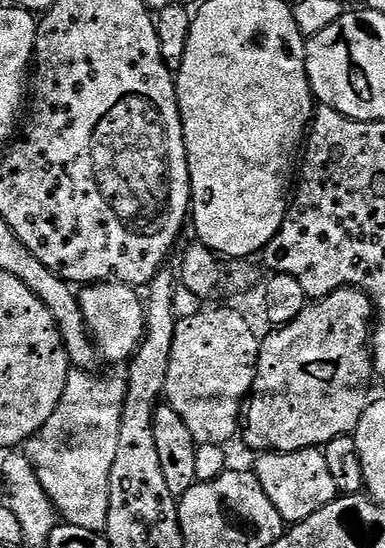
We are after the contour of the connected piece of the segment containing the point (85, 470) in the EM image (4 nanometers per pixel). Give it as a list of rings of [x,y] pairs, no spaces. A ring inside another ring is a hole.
[[[79,369],[69,370],[66,389],[58,409],[46,421],[38,435],[33,435],[26,444],[26,454],[36,470],[42,489],[56,506],[57,516],[63,522],[73,523],[82,529],[107,532],[110,513],[110,469],[114,469],[114,453],[118,453],[118,433],[120,432],[120,408],[124,405],[124,393],[118,386],[99,379],[99,374]]]

